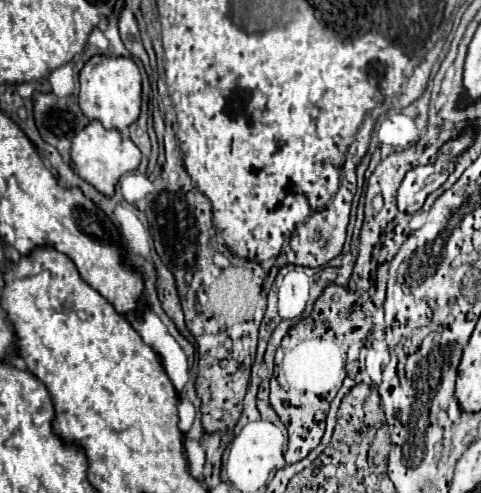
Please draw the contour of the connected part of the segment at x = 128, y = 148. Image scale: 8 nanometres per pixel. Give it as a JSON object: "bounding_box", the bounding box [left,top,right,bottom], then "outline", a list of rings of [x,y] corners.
{"bounding_box":[72,120,142,196],"outline":[[[90,120],[90,124],[80,130],[72,140],[72,162],[76,172],[80,174],[80,178],[84,178],[88,184],[92,184],[98,192],[106,196],[114,194],[114,186],[122,174],[138,168],[140,158],[142,154],[138,146],[128,138],[128,134],[118,132],[114,128],[108,130],[98,120]]]}

